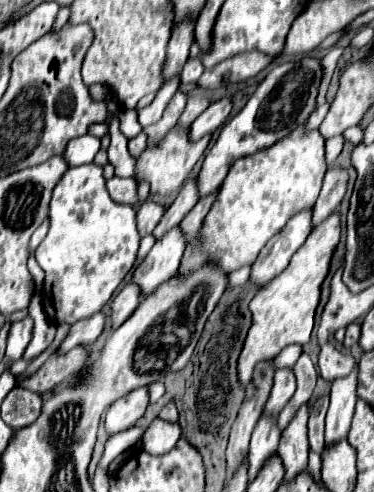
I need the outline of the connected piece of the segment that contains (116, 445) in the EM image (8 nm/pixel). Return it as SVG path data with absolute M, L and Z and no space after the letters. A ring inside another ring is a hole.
M134 426L134 428L128 428L124 432L120 432L118 436L110 436L108 442L106 442L106 446L104 446L104 452L102 452L102 458L98 462L98 468L106 470L114 458L140 441L142 434L144 434L144 428L136 428Z

